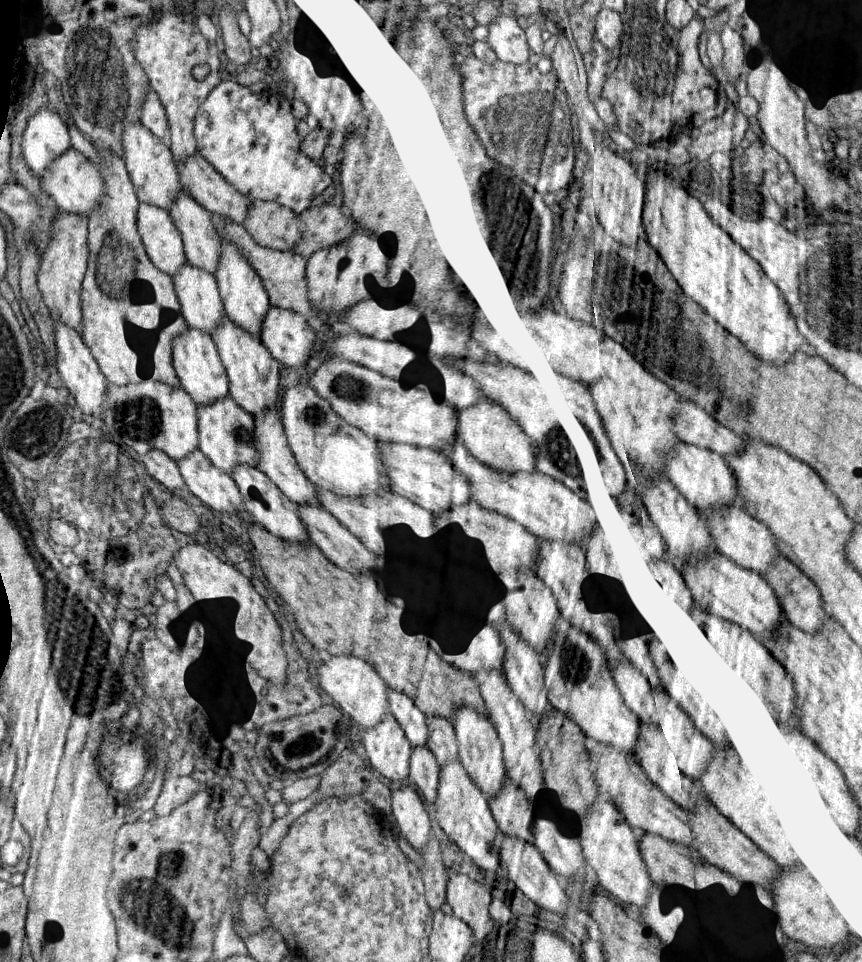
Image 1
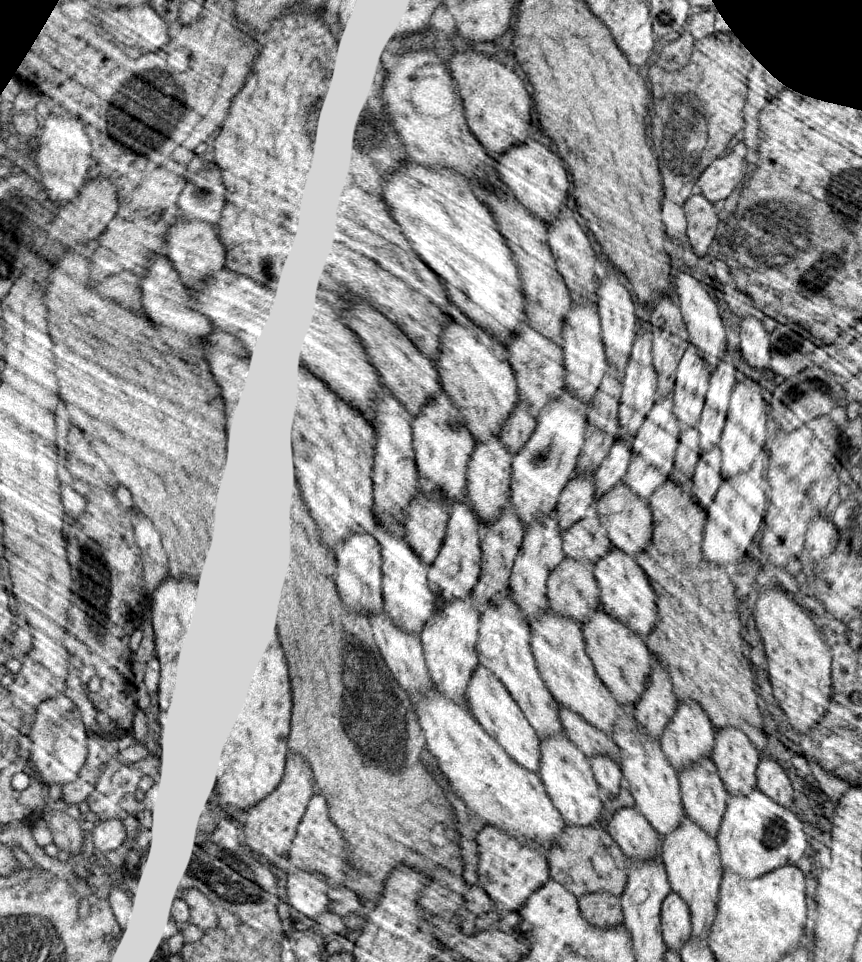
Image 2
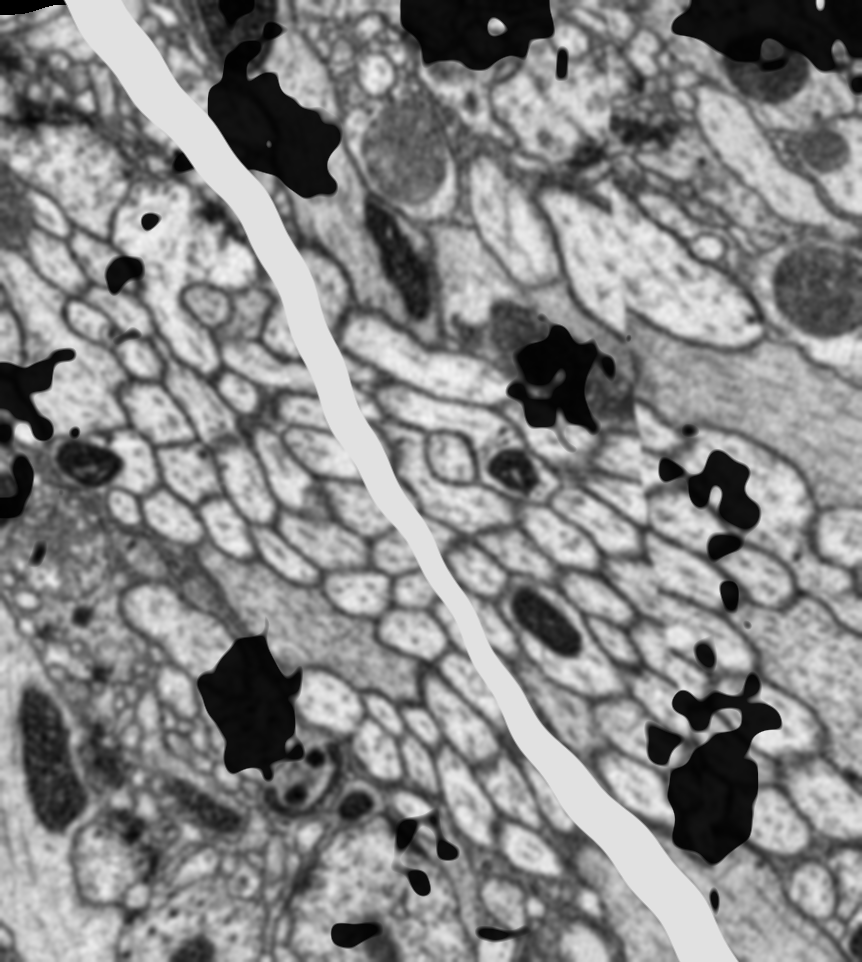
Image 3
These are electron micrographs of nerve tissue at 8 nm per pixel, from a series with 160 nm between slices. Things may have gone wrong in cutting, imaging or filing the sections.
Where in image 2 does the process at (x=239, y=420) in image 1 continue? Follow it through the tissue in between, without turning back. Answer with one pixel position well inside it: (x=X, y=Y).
(x=703, y=794)

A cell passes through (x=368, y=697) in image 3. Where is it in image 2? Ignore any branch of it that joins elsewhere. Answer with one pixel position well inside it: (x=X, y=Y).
(x=707, y=471)

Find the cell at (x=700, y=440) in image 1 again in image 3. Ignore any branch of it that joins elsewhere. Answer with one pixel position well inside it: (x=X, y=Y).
(x=627, y=456)

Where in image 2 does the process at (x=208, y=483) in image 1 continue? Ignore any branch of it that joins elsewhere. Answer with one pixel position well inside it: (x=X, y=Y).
(x=734, y=756)

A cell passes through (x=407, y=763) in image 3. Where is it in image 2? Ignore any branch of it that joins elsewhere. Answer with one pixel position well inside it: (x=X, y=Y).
(x=721, y=386)

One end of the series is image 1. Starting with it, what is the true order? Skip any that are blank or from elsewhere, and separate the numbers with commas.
1, 3, 2

